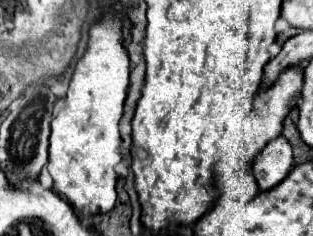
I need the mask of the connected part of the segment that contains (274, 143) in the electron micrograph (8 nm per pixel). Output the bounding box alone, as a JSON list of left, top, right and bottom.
[253,136,293,190]

